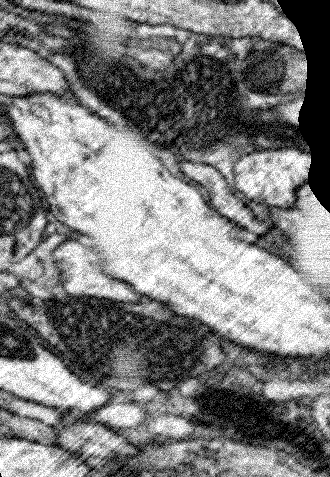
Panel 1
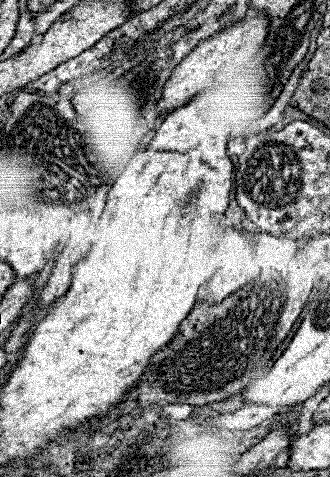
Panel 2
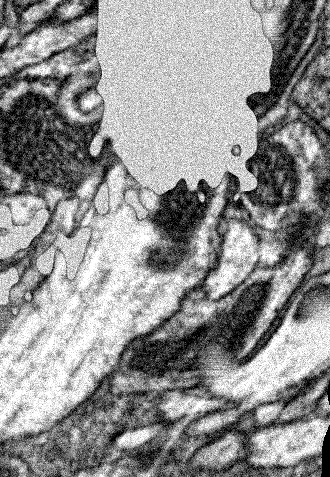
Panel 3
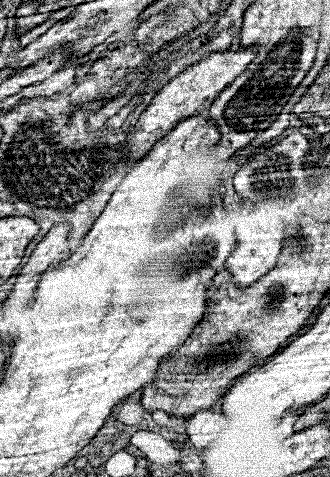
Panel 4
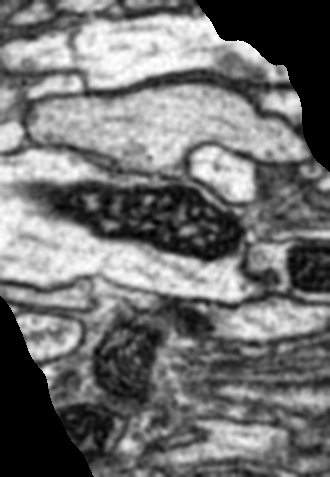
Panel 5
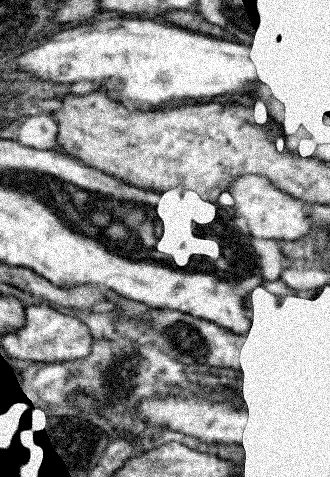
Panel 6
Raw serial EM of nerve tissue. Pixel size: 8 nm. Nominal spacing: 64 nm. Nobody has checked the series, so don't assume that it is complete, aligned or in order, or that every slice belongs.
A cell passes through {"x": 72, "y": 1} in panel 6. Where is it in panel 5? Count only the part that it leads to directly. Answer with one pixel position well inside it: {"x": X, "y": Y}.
{"x": 38, "y": 11}

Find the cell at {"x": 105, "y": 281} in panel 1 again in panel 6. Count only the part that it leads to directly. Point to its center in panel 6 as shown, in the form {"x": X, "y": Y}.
{"x": 268, "y": 211}

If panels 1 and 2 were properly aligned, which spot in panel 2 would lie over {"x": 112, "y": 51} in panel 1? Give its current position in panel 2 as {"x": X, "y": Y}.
{"x": 120, "y": 68}

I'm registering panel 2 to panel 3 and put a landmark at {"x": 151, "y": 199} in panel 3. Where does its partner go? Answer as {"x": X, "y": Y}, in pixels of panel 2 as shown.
{"x": 160, "y": 209}

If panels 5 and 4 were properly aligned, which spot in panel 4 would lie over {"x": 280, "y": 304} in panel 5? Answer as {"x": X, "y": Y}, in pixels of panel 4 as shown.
{"x": 199, "y": 108}

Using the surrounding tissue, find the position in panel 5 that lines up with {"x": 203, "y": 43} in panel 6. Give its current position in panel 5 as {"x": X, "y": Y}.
{"x": 152, "y": 19}

